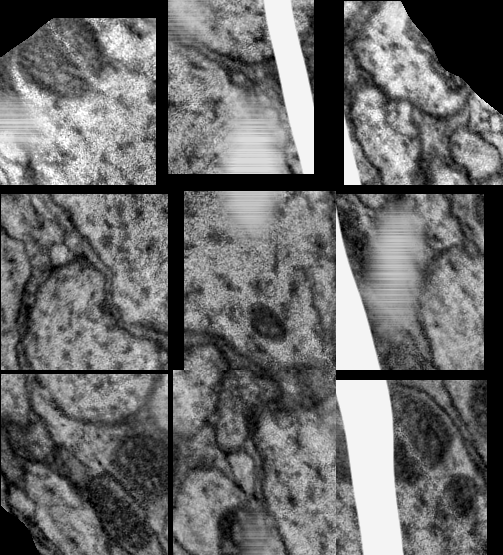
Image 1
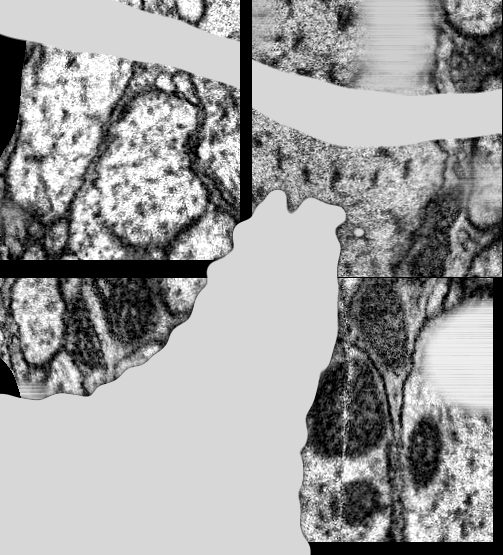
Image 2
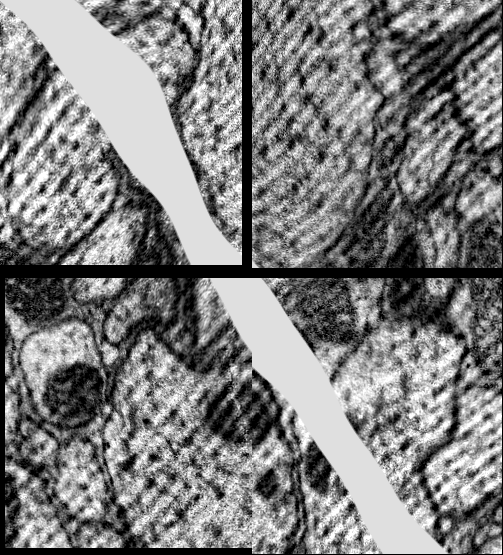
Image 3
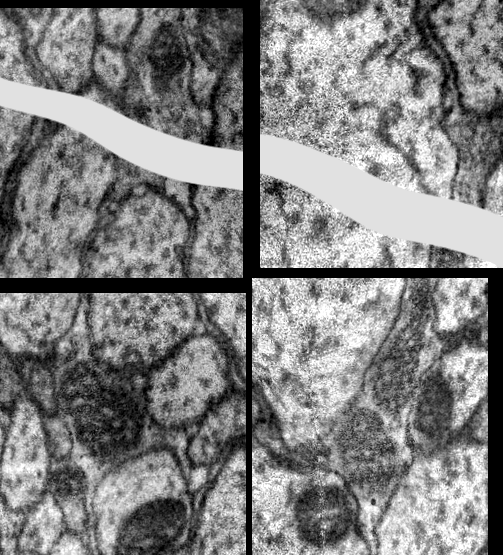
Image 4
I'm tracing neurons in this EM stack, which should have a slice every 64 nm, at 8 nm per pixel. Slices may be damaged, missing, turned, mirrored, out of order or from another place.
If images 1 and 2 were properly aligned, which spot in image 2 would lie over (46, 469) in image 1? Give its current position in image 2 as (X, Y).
(46, 249)

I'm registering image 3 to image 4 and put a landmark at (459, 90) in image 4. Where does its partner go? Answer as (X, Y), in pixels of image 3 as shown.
(386, 28)

